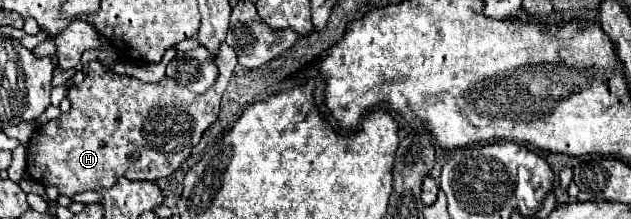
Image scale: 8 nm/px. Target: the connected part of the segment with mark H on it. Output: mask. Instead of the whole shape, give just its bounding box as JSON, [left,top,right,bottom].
[25,43,237,197]

